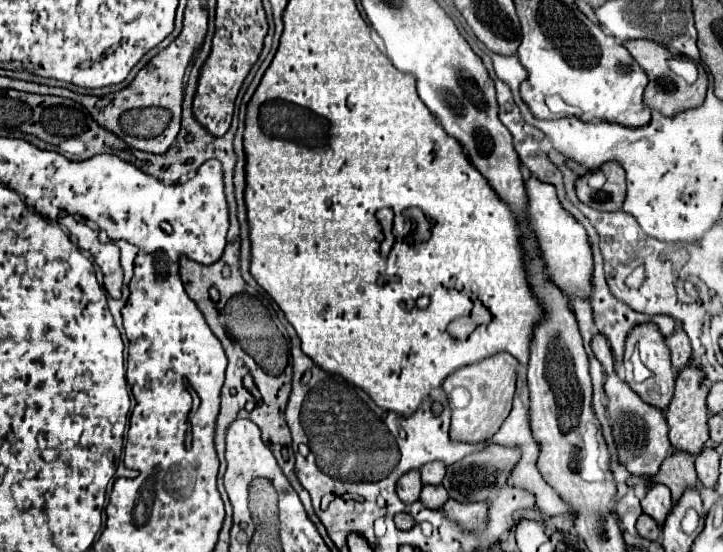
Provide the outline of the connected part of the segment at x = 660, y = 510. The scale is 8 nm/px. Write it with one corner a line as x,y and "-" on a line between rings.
653,484
647,488
645,498
641,500
641,508
645,514
649,514
651,518
655,518
659,524
663,524
667,512
671,510
671,492
667,486
663,484

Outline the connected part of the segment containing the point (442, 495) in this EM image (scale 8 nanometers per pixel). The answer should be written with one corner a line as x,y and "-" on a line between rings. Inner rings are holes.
427,484
421,490
421,498
419,500
421,500
423,506
427,506
431,510
439,510
439,508
443,508
443,504
447,500
447,490
443,486
429,486

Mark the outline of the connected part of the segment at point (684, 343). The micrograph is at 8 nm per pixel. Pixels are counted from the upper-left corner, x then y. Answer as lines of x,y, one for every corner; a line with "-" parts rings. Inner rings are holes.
677,326
673,334
667,338
667,346
671,350
671,362
675,370
681,370
691,358
691,344
689,344
687,334
681,332
681,326

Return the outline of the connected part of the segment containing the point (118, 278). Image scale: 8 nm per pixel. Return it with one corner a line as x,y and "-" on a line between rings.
103,272
105,278
105,290
109,296
113,298
121,298
121,290
123,290
123,272

